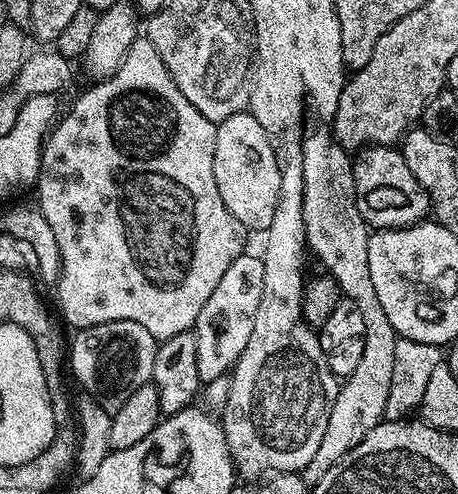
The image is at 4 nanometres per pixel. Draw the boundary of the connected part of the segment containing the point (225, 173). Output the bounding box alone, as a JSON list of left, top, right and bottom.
[215,113,281,231]

